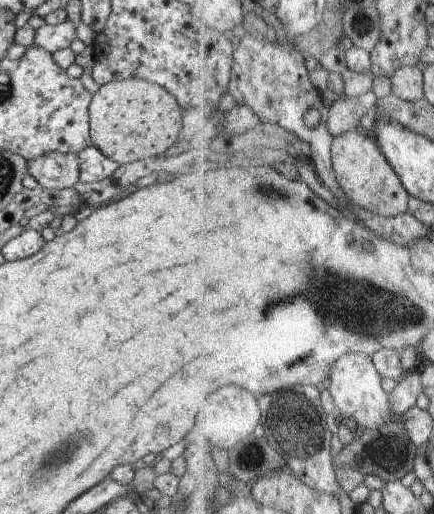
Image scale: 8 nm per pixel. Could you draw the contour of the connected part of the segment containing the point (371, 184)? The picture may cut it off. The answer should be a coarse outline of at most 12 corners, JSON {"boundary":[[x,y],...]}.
{"boundary":[[337,137],[334,162],[353,202],[383,216],[414,196],[377,137]]}

